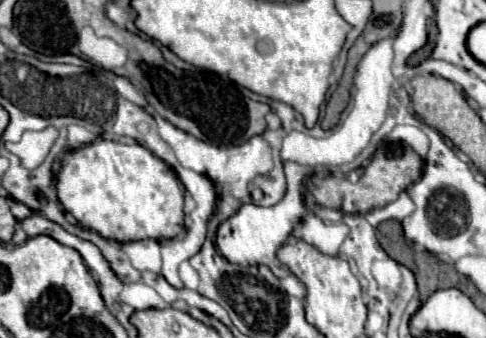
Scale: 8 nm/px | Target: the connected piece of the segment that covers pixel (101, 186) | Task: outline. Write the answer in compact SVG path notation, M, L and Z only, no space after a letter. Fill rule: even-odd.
M99 139L99 141L91 141L91 143L85 143L81 145L79 149L69 149L61 163L59 163L59 171L57 171L57 193L59 193L59 201L61 205L83 225L83 227L89 227L93 231L97 231L101 237L105 239L115 239L115 241L129 241L129 239L169 239L169 237L175 237L179 235L181 227L183 227L183 191L181 191L181 185L179 181L175 179L175 175L171 173L171 169L167 167L167 163L163 159L159 159L157 155L153 155L147 147L135 143L135 145L125 145L125 143L119 143L119 141L109 141L109 139Z

